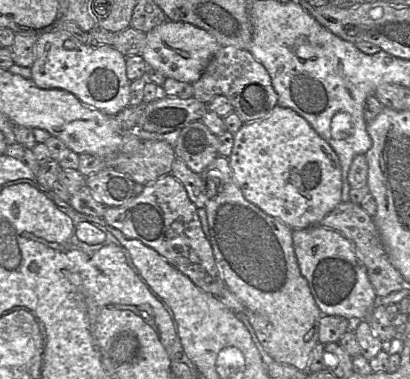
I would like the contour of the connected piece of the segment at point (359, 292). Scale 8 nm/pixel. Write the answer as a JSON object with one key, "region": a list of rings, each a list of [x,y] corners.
{"region":[[[313,225],[293,230],[293,245],[300,272],[323,315],[342,316],[356,321],[371,315],[377,295],[351,241],[338,231]]]}

